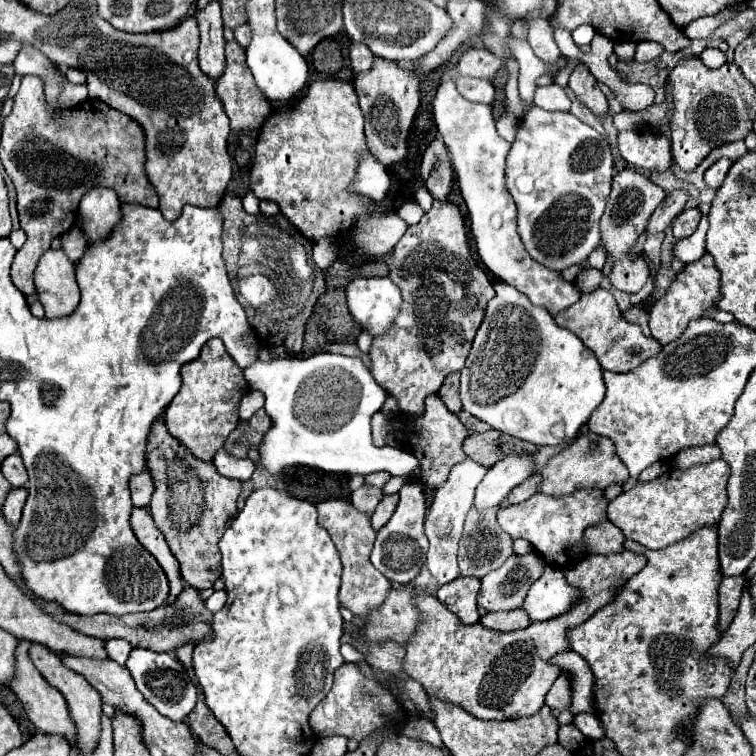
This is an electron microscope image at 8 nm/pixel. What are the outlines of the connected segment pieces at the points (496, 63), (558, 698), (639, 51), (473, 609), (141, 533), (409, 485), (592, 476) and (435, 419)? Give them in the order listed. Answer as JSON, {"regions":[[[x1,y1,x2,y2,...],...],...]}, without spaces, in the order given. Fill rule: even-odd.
{"regions":[[[470,48,470,50,466,50,462,54,456,68,458,68,458,72,462,76,490,80,498,72,500,66,502,66,502,60,498,56,494,56,490,50,486,50,486,48]],[[558,676,558,680,552,684,550,692,546,694,546,704,560,712,558,722,562,726,572,722,570,700,572,700,572,680,570,680,570,676]],[[638,42,634,60,636,60,636,62,648,62,648,60,654,60,654,58,660,56,662,50,664,50,664,48,662,48,660,44,656,44,656,42]],[[458,576,456,580,452,580,440,588,436,598,450,612,454,612,462,624,476,624,480,620,478,604,476,604,478,588,480,588,480,580]],[[134,508,132,518,130,518,132,530,136,534,136,538,140,540,140,544,158,560,158,564,162,566,168,582,170,582,170,594,168,594,168,602,166,604,174,604,178,594,184,590,186,582,180,576,180,566,178,560,174,558,174,554,170,552,162,532,154,526,154,520,150,516,148,510,142,508]],[[406,482,398,494,400,494,398,508,392,514,392,518,388,520,388,524,378,530,378,536,376,536,372,554,370,554,370,562,388,580,398,582,398,584,406,584,418,576,420,568,426,562,426,552,428,552,428,538,424,534,426,498,424,498,424,488,414,482]],[[592,432,580,434,570,446,566,446,562,452,554,454,538,474,542,478,542,482,538,484,538,492,548,494,548,496,564,496,574,490,584,490,584,488,606,490,608,486,624,484,630,478,626,466,616,456,612,442,608,438,596,436]],[[428,396,426,398,426,412,422,418,410,418,410,416,400,416,404,424,404,446,420,460,422,468,416,476,420,484,426,488,438,488,448,480,448,474,454,464,466,460,466,454,462,450,462,442,468,436,464,424,456,414,452,414,444,402,438,396]]]}

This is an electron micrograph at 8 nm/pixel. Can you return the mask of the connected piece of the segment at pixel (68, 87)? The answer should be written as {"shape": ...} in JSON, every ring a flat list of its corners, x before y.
{"shape":[[64,78,64,88,58,96,58,106,78,106,80,102,84,102,88,98,88,88,86,84,70,84,66,78]]}

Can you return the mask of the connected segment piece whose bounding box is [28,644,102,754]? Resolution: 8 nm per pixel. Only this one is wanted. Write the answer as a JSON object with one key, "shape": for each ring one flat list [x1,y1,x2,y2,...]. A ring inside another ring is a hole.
{"shape":[[30,644,30,660,34,662,36,670,46,678,46,682,50,682,56,690,60,690,68,702,68,710,72,714,72,720,76,722,78,726,78,750,80,754,92,754,92,750,96,748,96,742,100,738,100,714,102,714,102,700,100,700,100,694,86,682,84,676,76,674,74,670,66,668,60,660,60,656,52,650,48,650,46,646,42,644]]}

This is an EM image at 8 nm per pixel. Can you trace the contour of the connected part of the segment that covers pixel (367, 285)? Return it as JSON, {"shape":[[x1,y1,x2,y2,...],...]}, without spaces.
{"shape":[[356,278,346,286,346,298,348,298,348,310,352,312,354,320,360,326,368,328,370,336,380,336,390,328,402,302,400,290,390,278]]}

